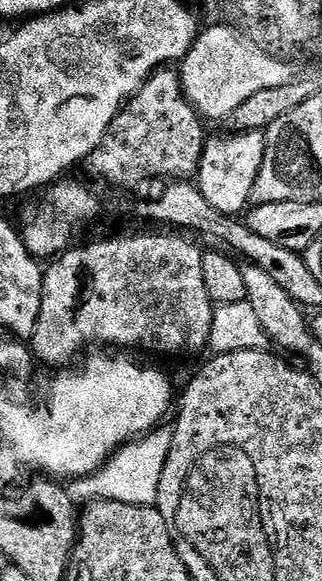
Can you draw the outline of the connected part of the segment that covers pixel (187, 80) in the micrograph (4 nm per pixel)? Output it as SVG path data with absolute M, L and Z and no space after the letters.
M220 23L208 29L206 26L181 62L183 96L200 117L208 122L222 122L233 111L237 111L245 99L257 95L257 91L285 87L290 81L296 80L297 72L291 65L294 64L290 60L266 53L231 25Z

